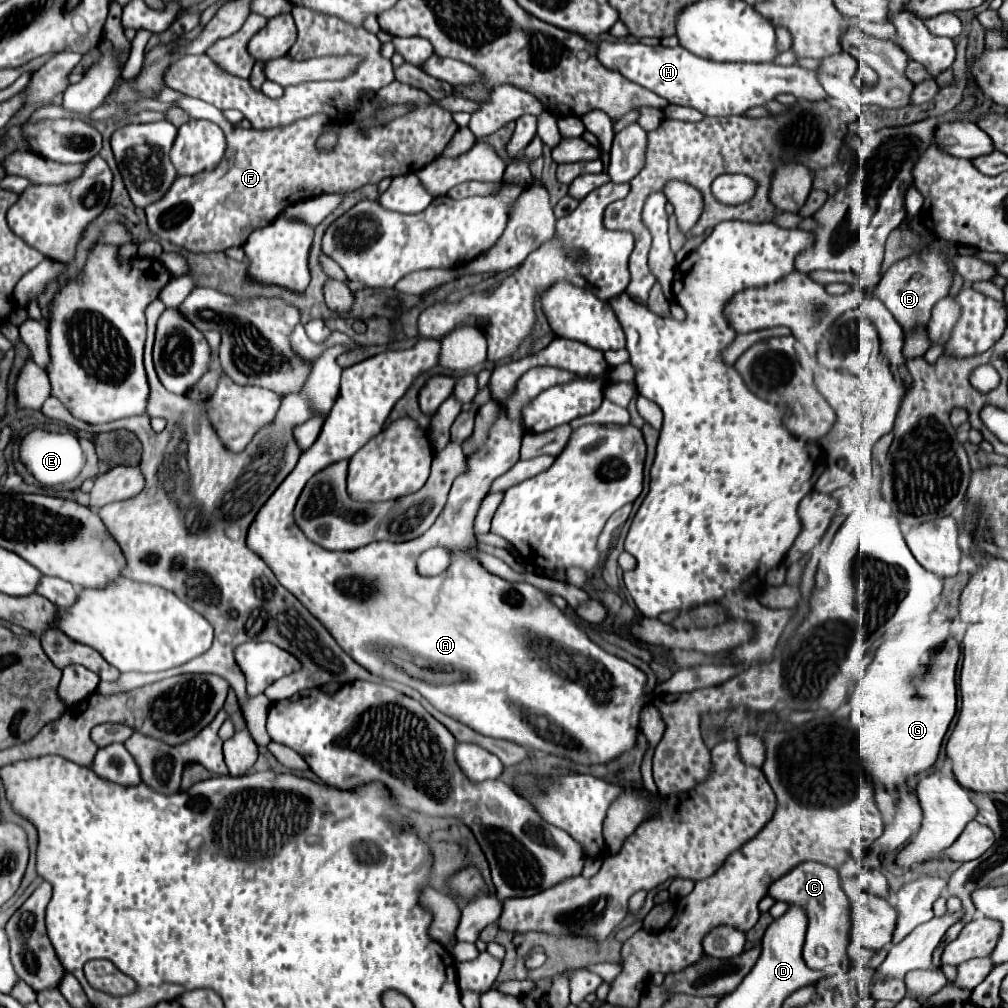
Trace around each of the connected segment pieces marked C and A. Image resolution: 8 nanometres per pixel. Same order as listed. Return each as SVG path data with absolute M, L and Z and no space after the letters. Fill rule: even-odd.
M802 863L794 867L790 873L774 881L768 889L768 895L786 901L786 903L798 903L806 909L810 925L806 933L806 943L804 943L804 963L816 971L822 971L830 965L842 965L848 967L850 959L846 953L848 941L850 941L850 901L846 893L840 887L838 873L832 867L826 867L822 863Z
M420 339L410 349L384 351L344 369L340 395L330 415L326 417L316 443L300 455L294 471L280 483L280 487L258 511L254 523L248 529L246 543L270 565L276 579L314 617L318 617L328 631L332 631L332 637L338 641L338 645L342 645L342 649L356 663L364 665L364 669L368 669L370 673L384 679L400 681L416 689L438 711L486 737L506 739L522 747L542 751L546 755L564 757L572 763L606 765L636 747L640 713L642 707L650 703L650 693L646 691L646 673L592 643L580 627L566 619L566 615L548 601L548 595L544 591L524 581L510 583L506 579L500 579L488 573L478 561L474 561L466 553L466 547L474 543L474 517L482 499L488 493L490 483L502 473L506 473L520 459L520 441L524 435L524 427L518 419L518 409L522 409L522 405L526 405L540 391L570 381L570 373L549 366L535 367L532 368L532 379L518 381L516 413L502 413L502 417L494 423L486 445L468 459L468 473L454 481L442 513L422 537L406 541L404 545L388 545L378 549L328 551L308 541L294 523L292 505L296 505L296 499L306 481L324 467L350 459L358 449L360 451L350 459L347 475L347 492L354 501L390 501L410 495L426 483L432 461L432 449L426 431L420 431L414 419L398 419L382 433L380 429L384 427L384 421L388 419L396 401L408 391L414 379L420 373L436 367L438 361L440 341ZM434 545L450 547L452 563L438 577L422 577L418 573L416 561L428 547ZM412 659L422 659L426 665L434 665L430 671L434 679L416 679L414 667L418 665L412 663Z

